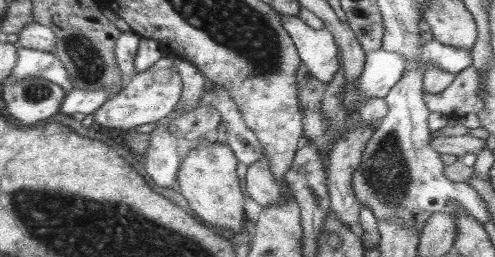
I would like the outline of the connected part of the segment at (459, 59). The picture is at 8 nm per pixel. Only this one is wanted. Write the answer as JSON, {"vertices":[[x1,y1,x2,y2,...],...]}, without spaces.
{"vertices":[[437,40,422,42,420,60,425,69,428,63,433,63,439,69,455,75,472,65,472,56,466,49,445,45]]}

